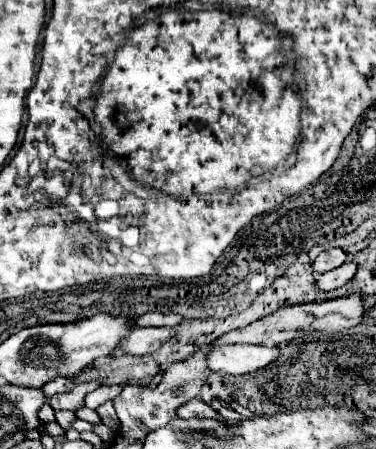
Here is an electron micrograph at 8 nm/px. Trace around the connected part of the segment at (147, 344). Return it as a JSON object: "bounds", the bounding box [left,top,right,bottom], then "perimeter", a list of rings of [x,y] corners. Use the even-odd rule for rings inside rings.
{"bounds":[116,326,172,354],"perimeter":[[[132,326],[130,336],[124,338],[126,342],[116,348],[116,352],[126,352],[126,354],[148,354],[160,348],[164,342],[172,338],[170,328],[136,328]]]}

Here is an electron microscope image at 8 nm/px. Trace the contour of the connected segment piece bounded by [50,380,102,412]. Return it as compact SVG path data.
M74 380L74 386L72 390L64 392L64 394L54 394L50 398L50 406L54 410L72 410L76 412L78 408L84 406L84 396L92 390L96 390L98 386L102 386L100 380L88 380L88 382L80 382L80 380Z

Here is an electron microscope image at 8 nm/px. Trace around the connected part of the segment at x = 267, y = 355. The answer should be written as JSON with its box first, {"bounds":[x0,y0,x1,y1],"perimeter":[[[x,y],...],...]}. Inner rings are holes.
{"bounds":[208,346,280,374],"perimeter":[[[216,346],[208,352],[208,368],[218,374],[248,374],[258,368],[264,368],[280,354],[276,348],[268,346]]]}

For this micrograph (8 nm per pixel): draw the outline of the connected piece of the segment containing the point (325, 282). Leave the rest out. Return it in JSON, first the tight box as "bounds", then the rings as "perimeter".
{"bounds":[316,260,356,292],"perimeter":[[[348,260],[344,262],[344,266],[338,266],[336,270],[328,270],[324,274],[320,274],[316,278],[316,288],[320,292],[328,292],[328,290],[336,290],[340,286],[344,286],[352,276],[356,274],[356,262]]]}

